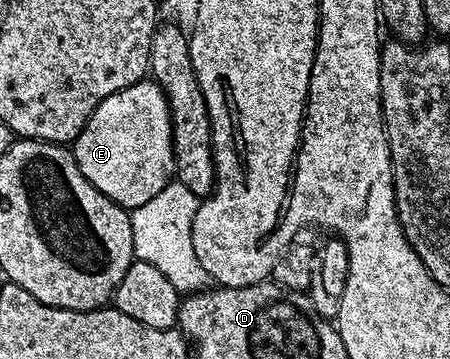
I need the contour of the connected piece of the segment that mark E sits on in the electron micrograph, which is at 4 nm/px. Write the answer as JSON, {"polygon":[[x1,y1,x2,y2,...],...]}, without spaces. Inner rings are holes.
{"polygon":[[142,80,104,98,82,128,81,135,73,139,71,153,79,164,79,172,103,196,130,212,147,204,151,196,163,192,175,174,173,125,161,86,152,80]]}

